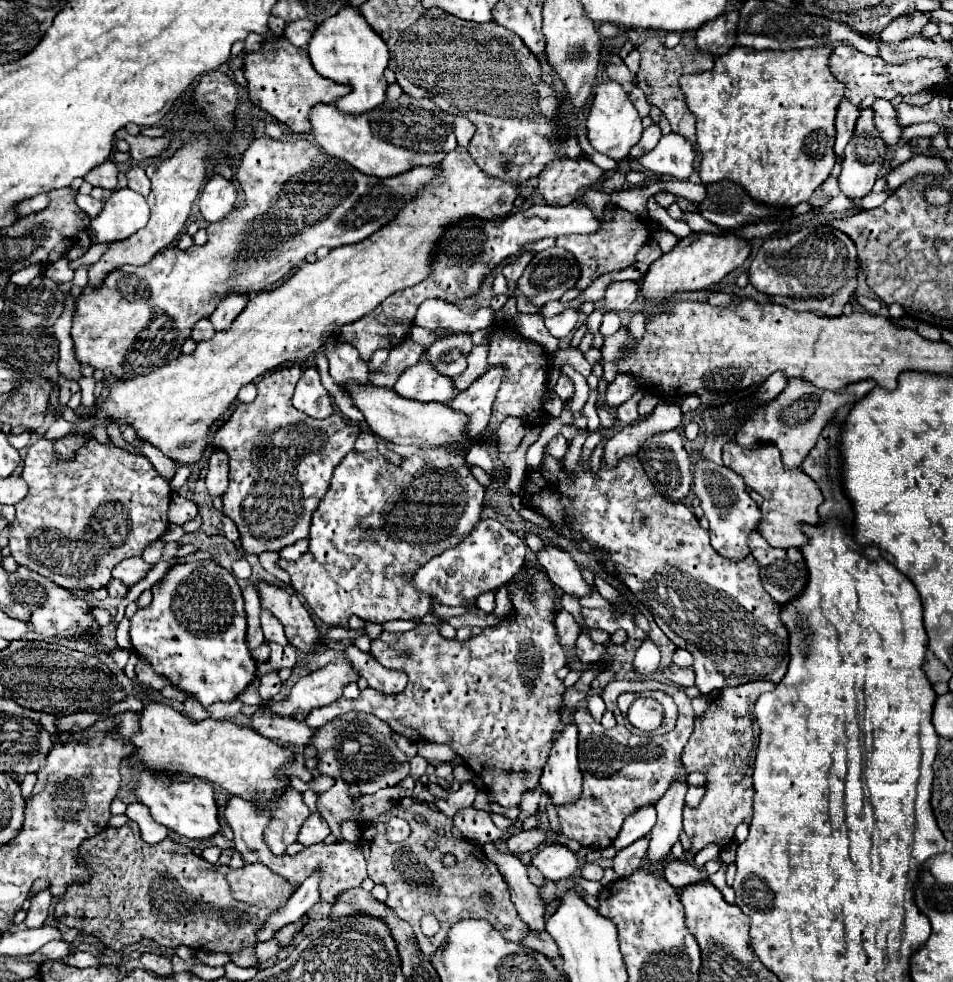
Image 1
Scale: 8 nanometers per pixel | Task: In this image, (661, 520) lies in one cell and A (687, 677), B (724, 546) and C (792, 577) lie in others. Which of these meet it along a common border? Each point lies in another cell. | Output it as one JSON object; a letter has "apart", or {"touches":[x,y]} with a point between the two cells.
{"A":{"touches":[694,675]},"B":{"touches":[723,555]},"C":{"touches":[762,582]}}

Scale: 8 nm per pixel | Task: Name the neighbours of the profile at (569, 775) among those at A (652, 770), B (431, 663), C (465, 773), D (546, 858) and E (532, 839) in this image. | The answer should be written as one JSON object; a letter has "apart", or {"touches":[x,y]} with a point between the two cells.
{"A":{"touches":[579,767]},"B":{"touches":[547,759]},"C":"apart","D":"apart","E":"apart"}

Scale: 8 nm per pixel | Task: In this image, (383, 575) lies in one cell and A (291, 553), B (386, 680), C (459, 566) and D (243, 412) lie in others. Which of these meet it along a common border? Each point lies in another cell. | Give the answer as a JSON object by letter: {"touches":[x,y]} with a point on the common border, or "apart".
{"A":{"touches":[300,556]},"B":"apart","C":{"touches":[439,555]},"D":{"touches":[326,492]}}

